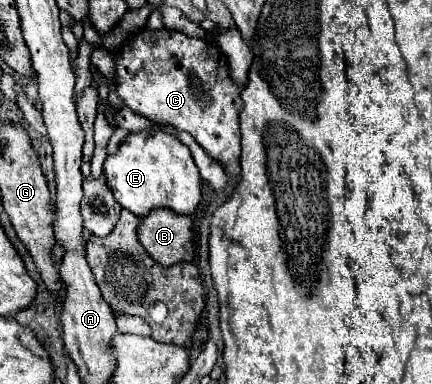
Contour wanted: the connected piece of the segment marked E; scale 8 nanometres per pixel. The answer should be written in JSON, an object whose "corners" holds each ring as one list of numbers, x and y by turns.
{"corners":[[122,128,114,130,108,142,108,154,112,156,108,156,104,162,108,186,122,208,136,216,146,216,154,208,170,208,176,214,194,214,202,200,202,178,188,146,164,130,128,134,130,132]]}

